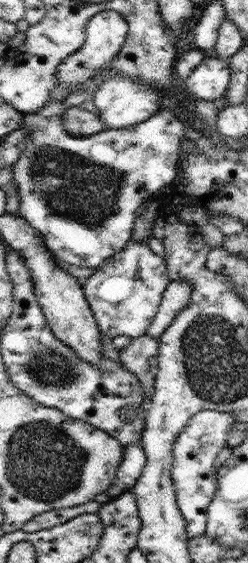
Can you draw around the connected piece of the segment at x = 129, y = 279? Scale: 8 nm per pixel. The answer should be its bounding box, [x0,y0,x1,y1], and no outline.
[82,240,169,338]

